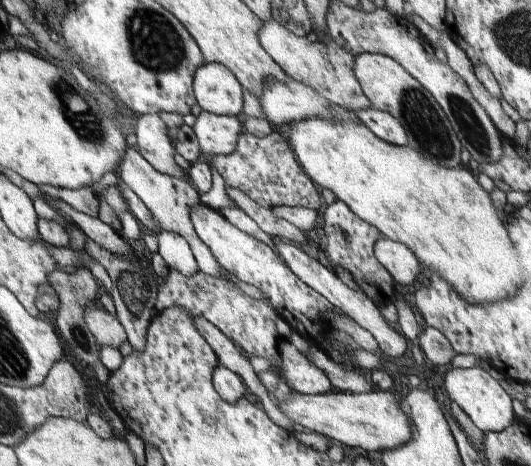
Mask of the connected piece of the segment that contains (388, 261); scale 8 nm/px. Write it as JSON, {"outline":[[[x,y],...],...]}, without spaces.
{"outline":[[[382,237],[376,243],[375,255],[381,262],[396,284],[402,287],[412,285],[418,274],[423,271],[421,263],[406,244]]]}

